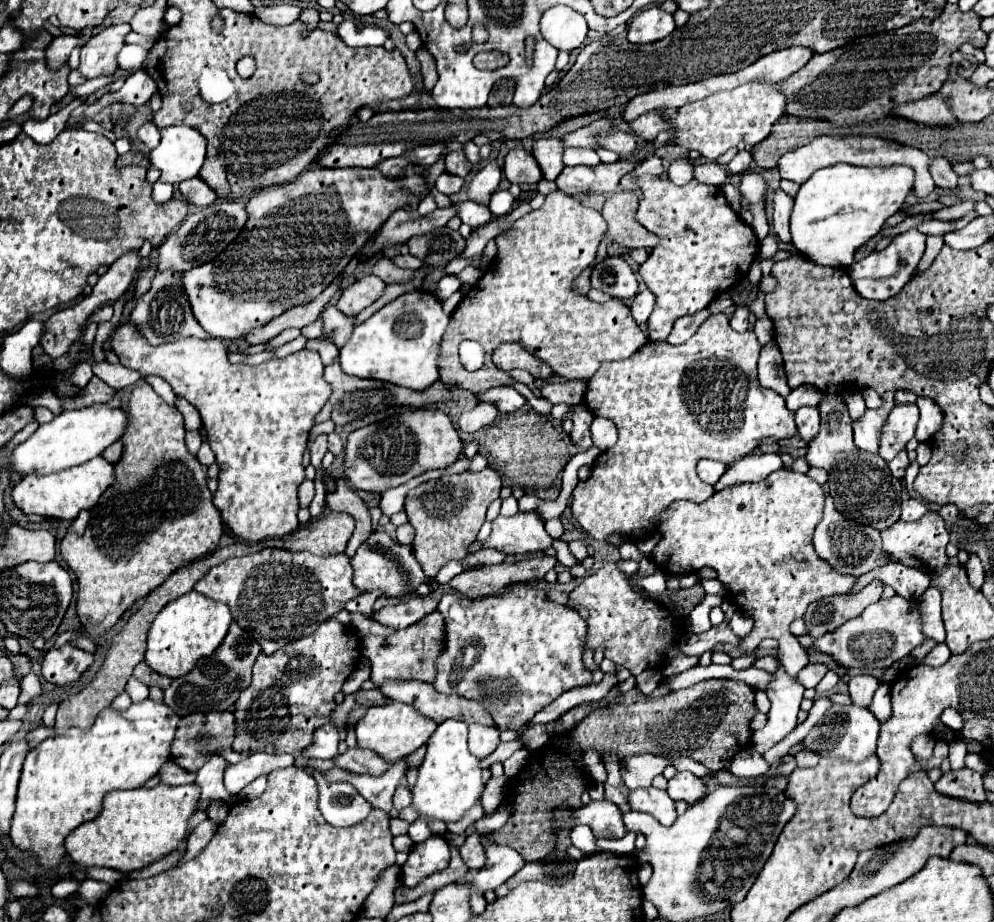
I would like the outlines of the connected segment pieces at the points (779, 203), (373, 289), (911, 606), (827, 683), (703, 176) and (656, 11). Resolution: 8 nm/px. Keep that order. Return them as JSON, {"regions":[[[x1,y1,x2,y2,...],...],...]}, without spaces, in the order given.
{"regions":[[[777,191,773,195,773,229,779,237,781,243,791,243,791,233,789,233,789,215,793,209,793,199,785,195,783,191]],[[375,275,363,277,361,281,355,281,341,293,341,299,337,301,335,307,349,317,359,315,365,307,369,307,383,293,383,289,385,289,385,283,379,277]],[[899,595,869,605,859,617,843,623,837,631,815,639,815,647,821,653,833,655,841,665,851,669,887,669,895,661,907,657,917,645,923,643,917,601,907,601]],[[829,670,825,677,815,687,816,692,821,695,831,690,839,681,839,677,832,670]],[[707,161,695,167,695,179,705,183,705,185,715,185,721,187,727,181,727,169,715,161]],[[659,5,647,7,639,11,629,29,627,29,627,41,629,43,655,43,675,29,675,19,671,13,663,11]]]}

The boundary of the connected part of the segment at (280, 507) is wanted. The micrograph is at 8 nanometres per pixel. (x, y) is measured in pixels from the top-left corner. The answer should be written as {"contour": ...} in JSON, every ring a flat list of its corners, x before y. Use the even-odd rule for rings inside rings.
{"contour":[[123,321,123,325,119,325,111,335,109,343,121,365,135,369,143,375,163,377,173,387,177,397,187,399,201,413,207,443,211,445,215,461,219,465,219,487,213,493,215,507,221,513,223,523,233,531,233,535,247,543,257,543,269,537,285,537,297,531,297,489,305,481,305,469,301,465,301,459,307,449,313,419,331,395,331,387,323,379,323,363,319,359,319,353,303,349,285,359,271,359,255,367,243,363,231,365,227,361,227,343,221,339,189,337,153,347,133,327,133,321]]}

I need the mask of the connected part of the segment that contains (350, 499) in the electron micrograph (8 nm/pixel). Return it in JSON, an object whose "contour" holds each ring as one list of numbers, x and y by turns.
{"contour":[[339,479,339,481,337,481,337,491,327,497,327,507,329,507,331,511,345,511,347,515,351,515,351,517,355,519,357,529,355,529,349,545,347,545,347,551,345,551,347,557,353,557,355,551,357,551,357,547,359,547,365,539,369,539,369,535,373,533,369,509,367,509,365,503,359,499,357,491,347,485,345,479]]}

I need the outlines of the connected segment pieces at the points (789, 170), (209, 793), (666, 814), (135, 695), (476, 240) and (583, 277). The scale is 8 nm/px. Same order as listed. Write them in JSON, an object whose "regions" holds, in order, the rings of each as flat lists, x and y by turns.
{"regions":[[[817,137,809,145,795,149,791,153,785,153,779,159,779,171,781,179,789,179,795,183,805,183,815,171,837,165,837,163,849,163,849,165,863,165,863,167,891,167,891,165,907,165,915,171,913,181,913,193,919,199,925,199,933,191,933,179,929,175,929,157,915,147,905,147,887,139,879,137]],[[209,757,209,761,199,769,197,773,197,785,201,787,201,799,199,799,199,809,207,809,211,801,229,801,231,805,237,801,237,795,225,791,223,785,223,773,229,761,223,757]],[[655,787,635,789,635,791,629,791,627,799,631,803,631,809,653,815,665,827,671,827,677,819,675,801,667,795,667,791,659,791]],[[131,677,131,679,129,679,129,683,127,683,125,693,131,697,131,701,133,701,133,703,139,703,139,701,145,701,145,699,149,697,149,687,147,687,147,685,143,685,141,681,137,681,135,677]],[[521,203,521,205,517,205,511,213,503,215,503,217,497,217,497,219,489,221,489,223,483,225,483,227,473,229,471,235,465,239,465,241,467,241,465,255,459,255,459,257,461,257,461,259,467,259,467,257,473,257,473,255,477,255,477,253,483,253,485,245,487,245,491,239,495,239,497,235,501,235,503,231,507,231,519,217,527,215,529,211,531,211,529,203]],[[589,266,573,283,573,291,579,295,587,296,591,289,590,276,594,266]]]}

